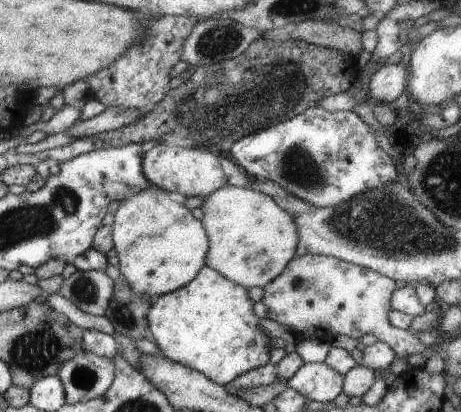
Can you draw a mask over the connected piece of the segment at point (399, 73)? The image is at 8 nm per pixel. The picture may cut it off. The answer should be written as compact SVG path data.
M399 63L397 65L383 65L371 76L366 99L372 97L377 102L392 103L405 92L408 79L408 67L404 68Z

